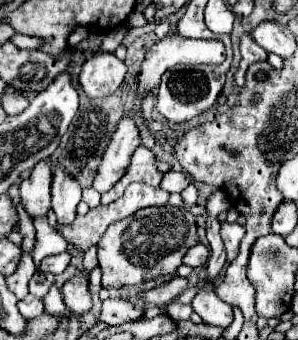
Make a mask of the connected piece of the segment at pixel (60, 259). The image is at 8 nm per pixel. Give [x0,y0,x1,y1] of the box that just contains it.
[40,251,70,275]

